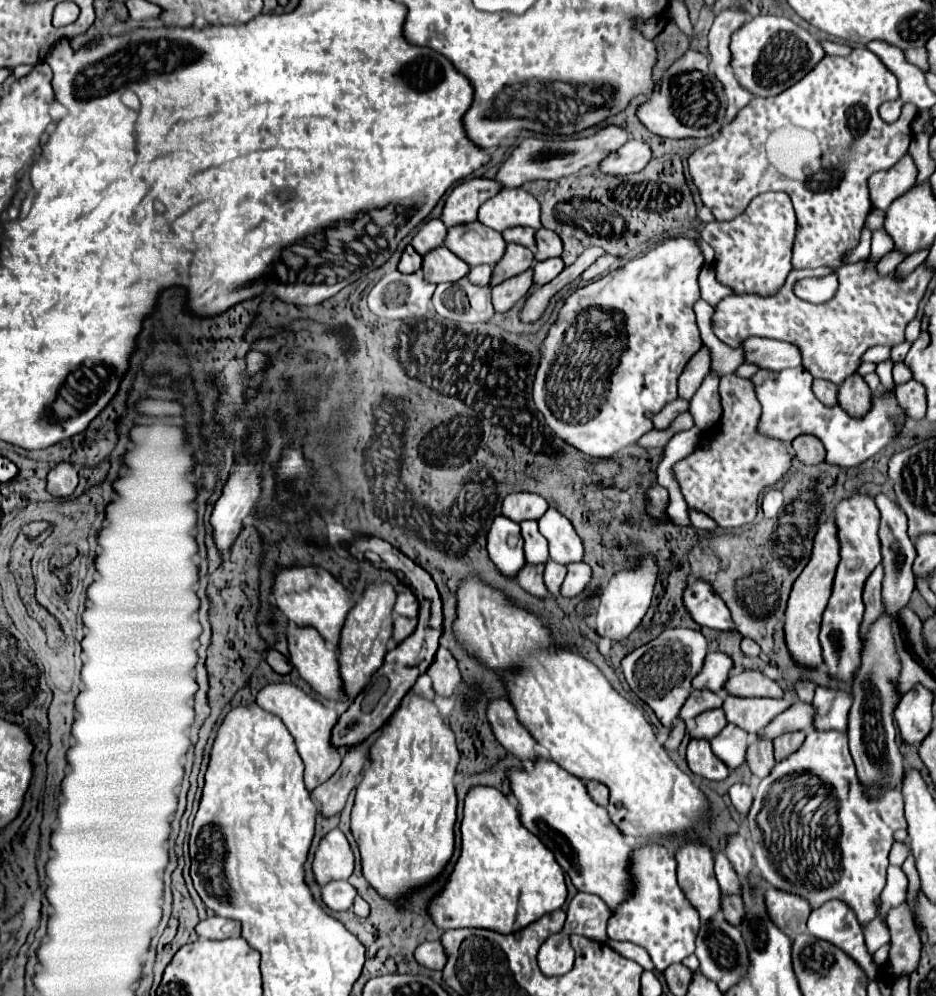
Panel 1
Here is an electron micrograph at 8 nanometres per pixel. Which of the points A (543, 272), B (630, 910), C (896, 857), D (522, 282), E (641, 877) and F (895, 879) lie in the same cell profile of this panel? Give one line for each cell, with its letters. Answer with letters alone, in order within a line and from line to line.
A
B E
C
D
F

